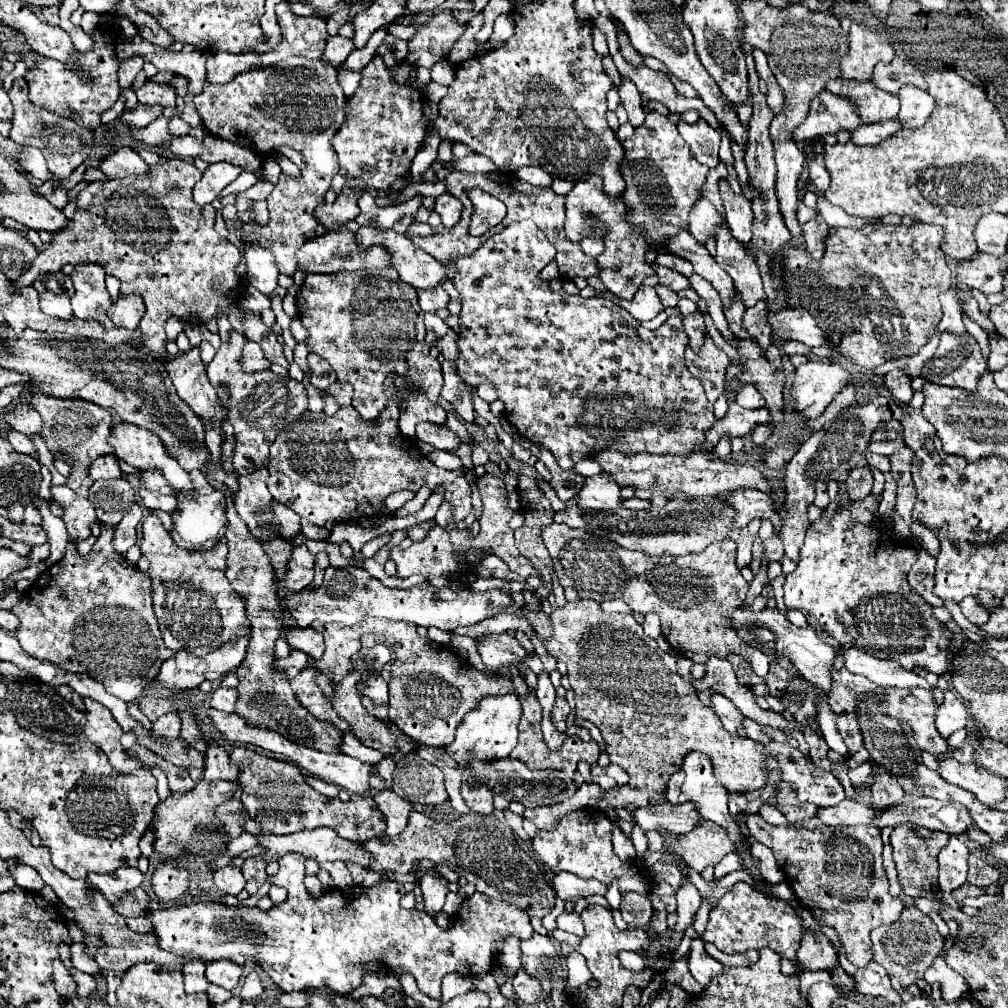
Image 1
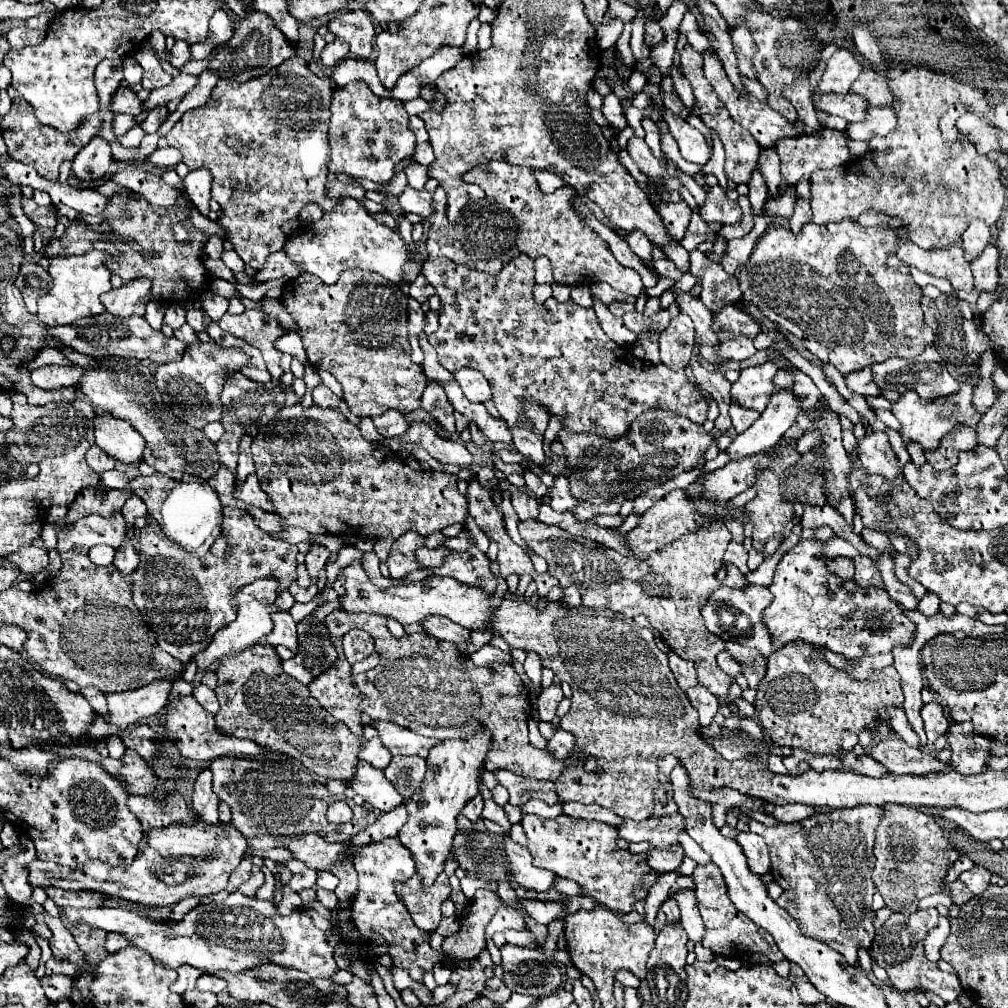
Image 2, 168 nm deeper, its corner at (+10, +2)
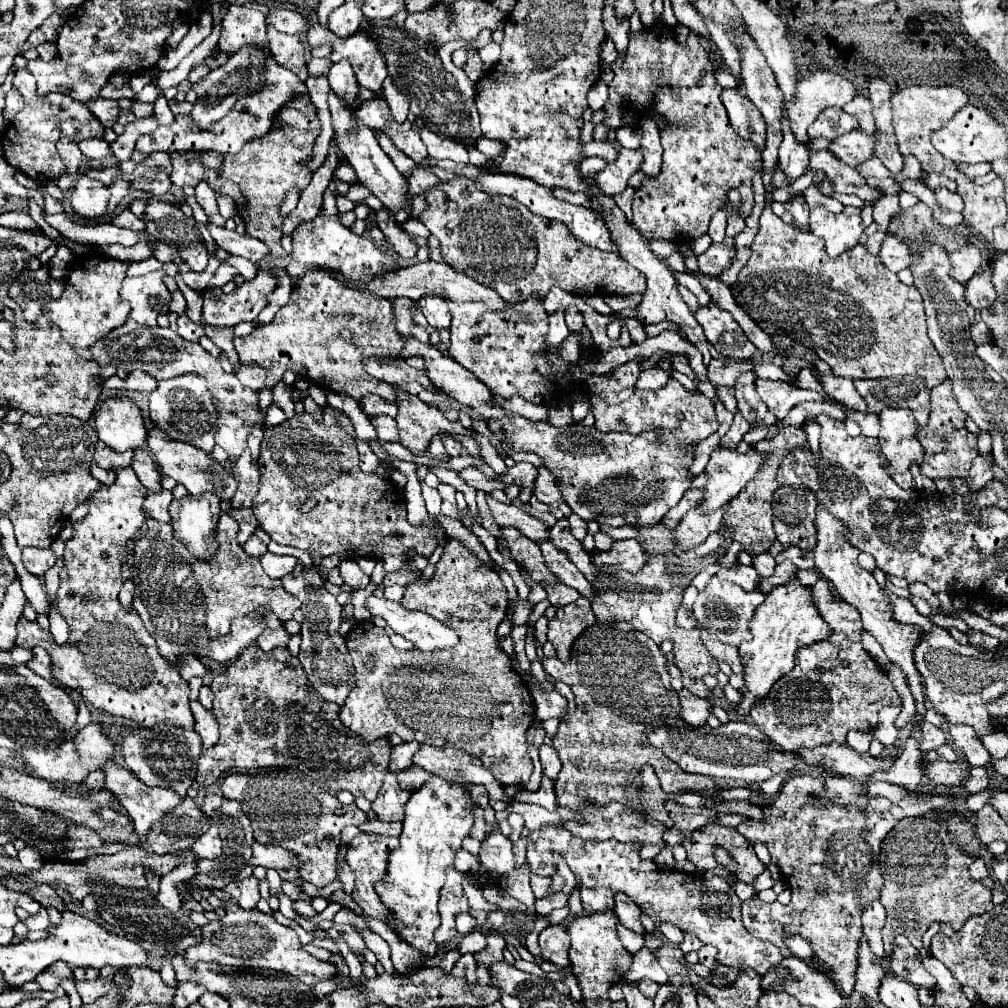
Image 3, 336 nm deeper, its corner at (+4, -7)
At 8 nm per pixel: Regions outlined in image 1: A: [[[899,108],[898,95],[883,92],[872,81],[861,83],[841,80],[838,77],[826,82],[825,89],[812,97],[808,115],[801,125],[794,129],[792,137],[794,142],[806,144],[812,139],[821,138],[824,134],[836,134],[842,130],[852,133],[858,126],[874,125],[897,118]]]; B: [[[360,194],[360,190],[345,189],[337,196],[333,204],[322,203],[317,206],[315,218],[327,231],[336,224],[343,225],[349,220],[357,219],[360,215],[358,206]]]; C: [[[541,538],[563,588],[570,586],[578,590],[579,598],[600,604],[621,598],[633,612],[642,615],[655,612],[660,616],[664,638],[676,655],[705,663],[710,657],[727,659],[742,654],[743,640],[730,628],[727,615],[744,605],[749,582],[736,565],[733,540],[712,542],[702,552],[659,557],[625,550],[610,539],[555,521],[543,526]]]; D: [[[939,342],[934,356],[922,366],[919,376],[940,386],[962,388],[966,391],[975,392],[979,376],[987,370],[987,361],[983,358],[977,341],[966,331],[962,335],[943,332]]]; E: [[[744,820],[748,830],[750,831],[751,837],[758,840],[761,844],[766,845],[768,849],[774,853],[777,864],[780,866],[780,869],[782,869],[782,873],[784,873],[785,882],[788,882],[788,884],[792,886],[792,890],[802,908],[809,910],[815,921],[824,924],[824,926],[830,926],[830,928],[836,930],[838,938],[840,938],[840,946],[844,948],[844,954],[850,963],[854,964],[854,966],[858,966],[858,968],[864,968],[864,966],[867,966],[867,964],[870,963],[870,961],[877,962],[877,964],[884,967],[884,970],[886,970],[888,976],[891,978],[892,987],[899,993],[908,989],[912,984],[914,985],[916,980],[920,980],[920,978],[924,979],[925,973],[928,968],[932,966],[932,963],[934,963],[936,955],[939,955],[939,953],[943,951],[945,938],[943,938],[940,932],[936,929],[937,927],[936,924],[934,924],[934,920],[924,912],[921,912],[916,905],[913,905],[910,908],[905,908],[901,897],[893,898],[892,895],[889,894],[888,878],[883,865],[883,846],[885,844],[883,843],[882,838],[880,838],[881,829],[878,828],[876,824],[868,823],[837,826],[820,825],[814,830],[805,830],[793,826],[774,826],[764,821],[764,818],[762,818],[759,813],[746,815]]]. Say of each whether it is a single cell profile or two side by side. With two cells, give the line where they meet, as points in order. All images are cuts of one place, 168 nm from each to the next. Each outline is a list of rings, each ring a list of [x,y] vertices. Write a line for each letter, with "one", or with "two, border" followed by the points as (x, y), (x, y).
A: two, border (825, 90), (848, 98), (856, 108), (857, 115), (863, 124)
B: one
C: one
D: one
E: two, border (904, 906), (894, 921), (889, 924), (879, 925), (870, 933), (873, 960)

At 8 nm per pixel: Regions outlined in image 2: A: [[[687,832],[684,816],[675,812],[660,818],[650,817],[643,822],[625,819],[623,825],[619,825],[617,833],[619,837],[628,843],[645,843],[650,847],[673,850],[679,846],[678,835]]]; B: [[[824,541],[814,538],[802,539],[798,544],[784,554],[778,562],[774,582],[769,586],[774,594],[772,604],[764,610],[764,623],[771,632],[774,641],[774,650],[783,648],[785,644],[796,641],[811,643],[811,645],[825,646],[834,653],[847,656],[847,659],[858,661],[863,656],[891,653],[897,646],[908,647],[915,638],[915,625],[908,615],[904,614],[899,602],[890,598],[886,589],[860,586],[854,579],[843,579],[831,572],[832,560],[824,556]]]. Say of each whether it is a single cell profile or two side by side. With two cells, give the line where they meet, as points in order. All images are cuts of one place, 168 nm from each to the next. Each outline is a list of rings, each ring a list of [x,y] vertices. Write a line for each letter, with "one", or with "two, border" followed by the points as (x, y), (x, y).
A: one
B: one

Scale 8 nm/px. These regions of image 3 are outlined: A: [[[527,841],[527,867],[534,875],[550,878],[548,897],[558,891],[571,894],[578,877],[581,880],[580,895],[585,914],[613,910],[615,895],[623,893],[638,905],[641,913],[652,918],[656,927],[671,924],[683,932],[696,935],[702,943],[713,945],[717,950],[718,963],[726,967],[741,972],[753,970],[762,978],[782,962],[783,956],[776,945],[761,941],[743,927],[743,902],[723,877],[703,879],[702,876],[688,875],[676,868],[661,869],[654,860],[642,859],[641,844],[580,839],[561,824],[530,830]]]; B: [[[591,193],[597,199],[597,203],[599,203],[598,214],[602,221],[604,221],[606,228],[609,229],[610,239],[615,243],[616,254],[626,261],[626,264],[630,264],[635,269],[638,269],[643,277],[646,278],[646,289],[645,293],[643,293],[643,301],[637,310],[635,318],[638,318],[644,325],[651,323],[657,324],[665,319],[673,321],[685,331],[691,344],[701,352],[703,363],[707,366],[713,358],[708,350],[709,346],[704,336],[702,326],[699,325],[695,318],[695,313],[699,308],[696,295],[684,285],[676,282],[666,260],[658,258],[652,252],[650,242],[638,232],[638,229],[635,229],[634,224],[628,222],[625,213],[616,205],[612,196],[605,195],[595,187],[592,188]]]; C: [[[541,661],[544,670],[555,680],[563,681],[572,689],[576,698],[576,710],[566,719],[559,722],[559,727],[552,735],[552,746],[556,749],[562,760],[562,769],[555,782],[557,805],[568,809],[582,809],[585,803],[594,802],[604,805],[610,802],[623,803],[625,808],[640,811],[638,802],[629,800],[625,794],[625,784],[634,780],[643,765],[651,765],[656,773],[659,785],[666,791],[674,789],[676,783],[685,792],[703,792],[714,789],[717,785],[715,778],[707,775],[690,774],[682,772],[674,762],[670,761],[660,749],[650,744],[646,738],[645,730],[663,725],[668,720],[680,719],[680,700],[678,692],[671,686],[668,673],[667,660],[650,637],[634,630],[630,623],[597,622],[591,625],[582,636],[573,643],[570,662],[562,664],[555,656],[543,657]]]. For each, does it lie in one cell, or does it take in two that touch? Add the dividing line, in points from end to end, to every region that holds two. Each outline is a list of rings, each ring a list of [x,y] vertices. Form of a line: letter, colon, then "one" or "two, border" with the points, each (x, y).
A: two, border (577, 876), (566, 864), (564, 857), (555, 851), (552, 854), (554, 871), (550, 877)
B: two, border (677, 283), (677, 289), (683, 302), (694, 315)
C: one

